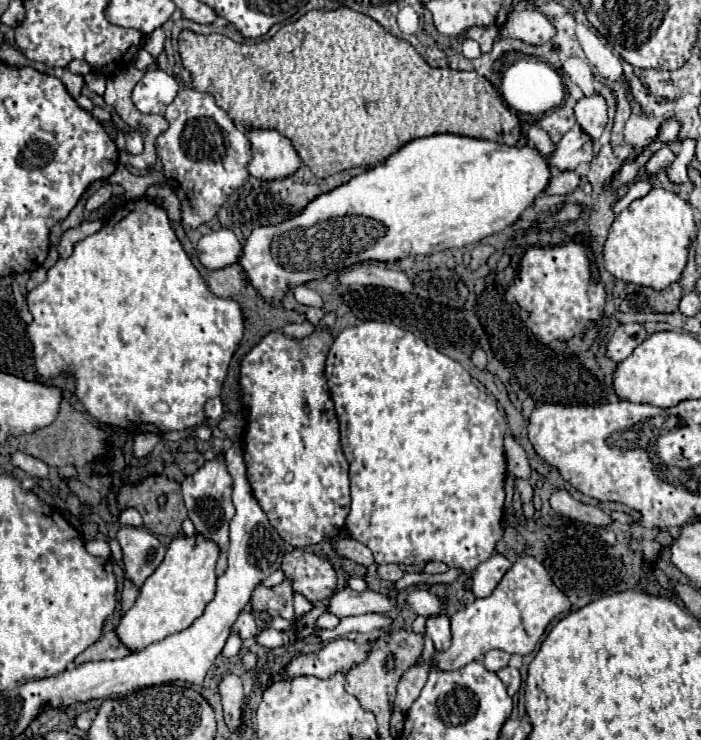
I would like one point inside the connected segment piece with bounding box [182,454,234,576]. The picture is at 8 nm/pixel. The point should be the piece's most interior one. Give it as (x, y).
(208, 492)

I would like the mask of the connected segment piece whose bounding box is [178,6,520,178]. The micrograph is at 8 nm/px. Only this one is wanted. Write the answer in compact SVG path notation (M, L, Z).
M346 6L332 12L310 10L258 44L238 44L222 34L204 36L182 30L178 50L184 68L192 74L192 86L212 94L240 130L278 130L320 178L356 166L376 166L414 138L460 134L498 142L504 138L504 124L520 127L516 113L502 102L484 76L452 68L430 68L406 40L392 36L376 20Z

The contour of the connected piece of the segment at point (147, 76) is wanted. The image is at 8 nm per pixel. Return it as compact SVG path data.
M148 70L132 90L134 106L144 114L162 114L178 94L178 82L164 70Z

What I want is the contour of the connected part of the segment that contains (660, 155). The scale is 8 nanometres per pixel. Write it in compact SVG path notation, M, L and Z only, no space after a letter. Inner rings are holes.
M670 146L660 148L660 150L648 160L648 164L646 164L646 174L648 174L650 178L654 178L658 172L664 172L664 170L674 162L674 158L676 158L676 154L672 152Z

